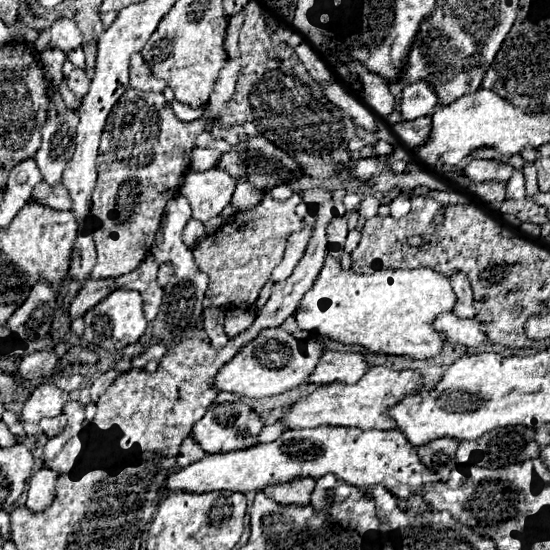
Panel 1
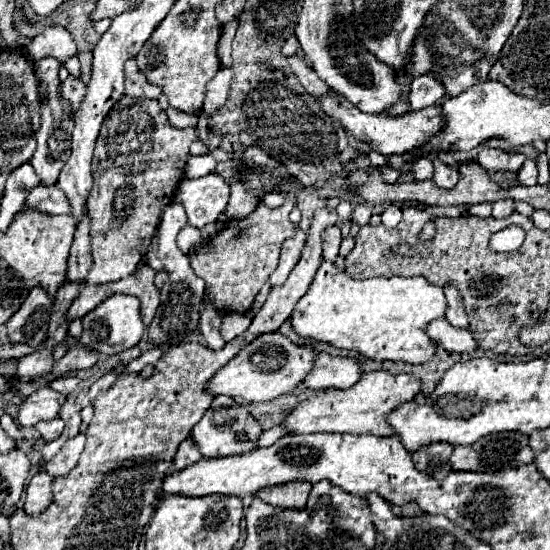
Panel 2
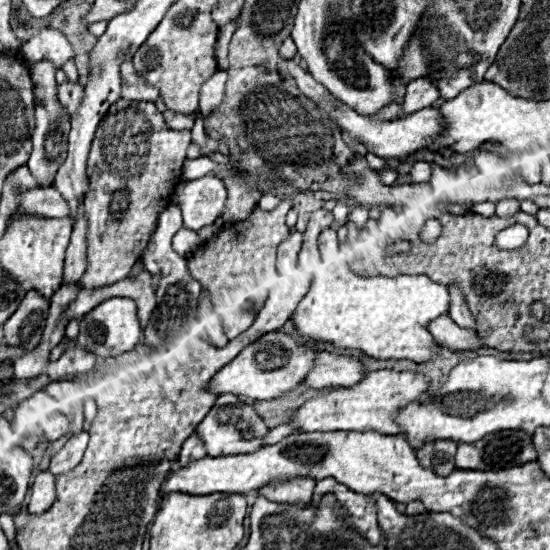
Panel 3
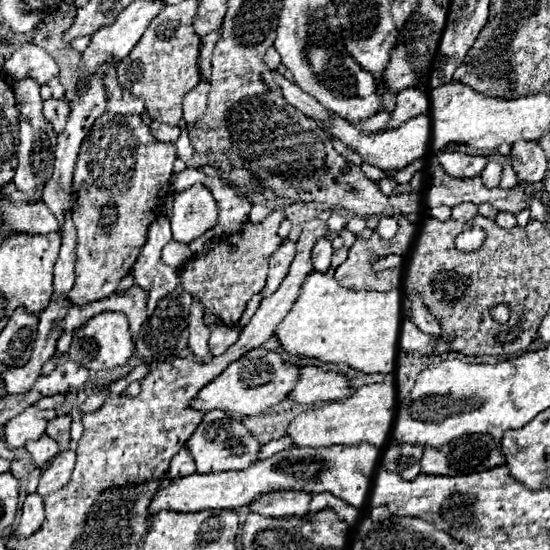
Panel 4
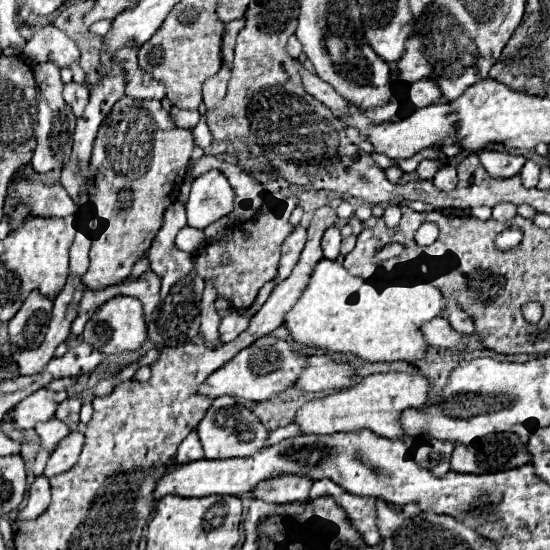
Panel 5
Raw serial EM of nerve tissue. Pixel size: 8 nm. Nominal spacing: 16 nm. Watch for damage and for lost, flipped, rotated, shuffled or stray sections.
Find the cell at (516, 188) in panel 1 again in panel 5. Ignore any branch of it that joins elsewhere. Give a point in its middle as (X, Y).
(530, 174)

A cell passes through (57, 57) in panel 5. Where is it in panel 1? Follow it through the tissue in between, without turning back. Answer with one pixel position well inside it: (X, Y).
(64, 34)

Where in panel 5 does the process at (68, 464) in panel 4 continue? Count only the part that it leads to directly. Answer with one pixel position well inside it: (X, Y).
(61, 461)

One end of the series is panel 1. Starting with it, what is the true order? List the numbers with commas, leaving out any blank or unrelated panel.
1, 2, 3, 4, 5

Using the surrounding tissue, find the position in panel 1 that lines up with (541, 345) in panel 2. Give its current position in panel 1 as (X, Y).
(549, 336)

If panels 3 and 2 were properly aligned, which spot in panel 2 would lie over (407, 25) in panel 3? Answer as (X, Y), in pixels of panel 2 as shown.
(411, 23)

